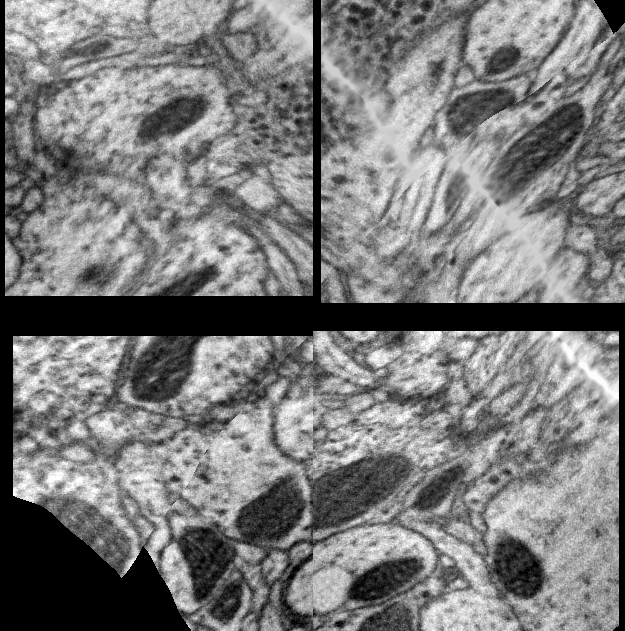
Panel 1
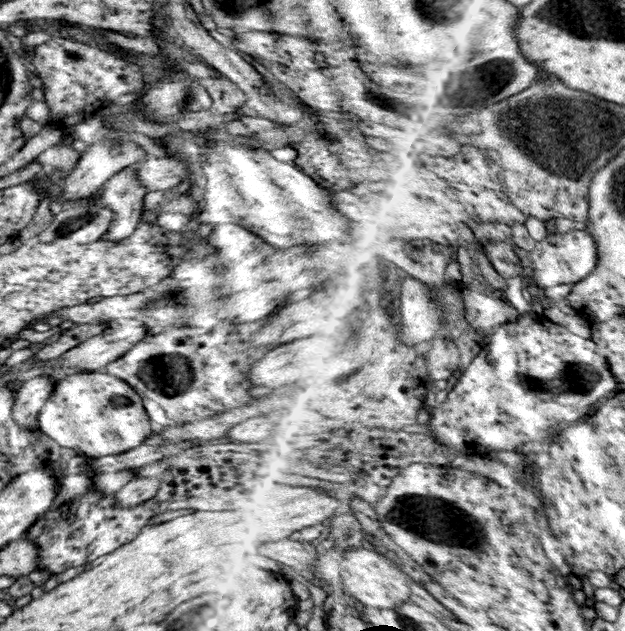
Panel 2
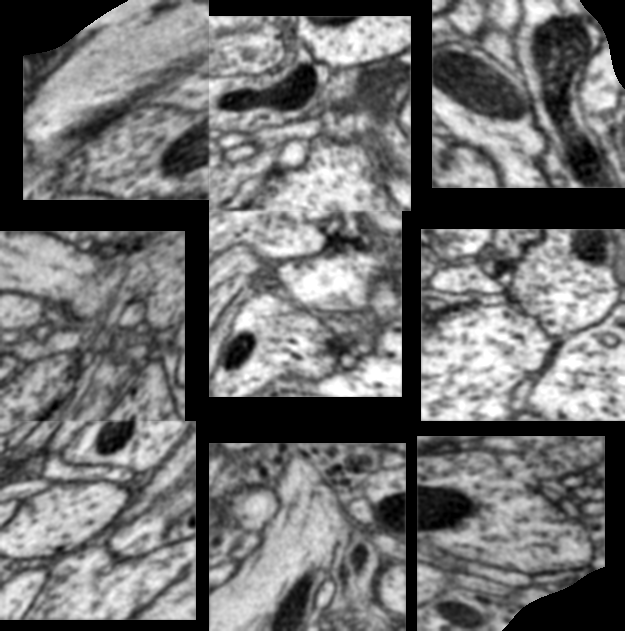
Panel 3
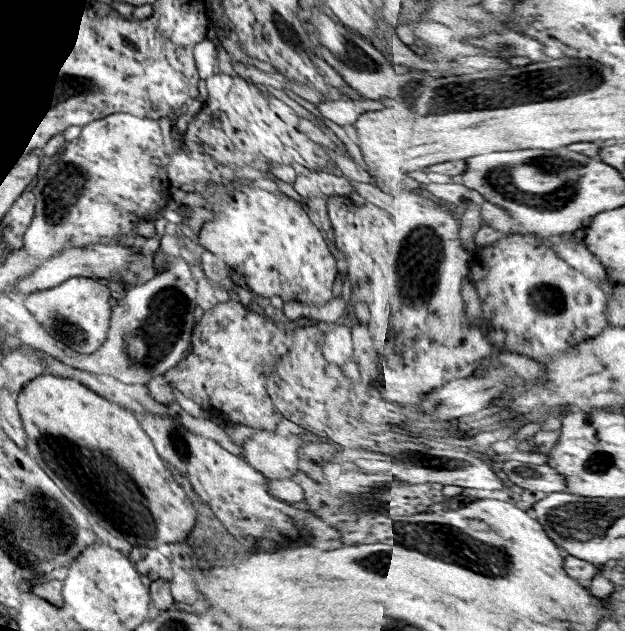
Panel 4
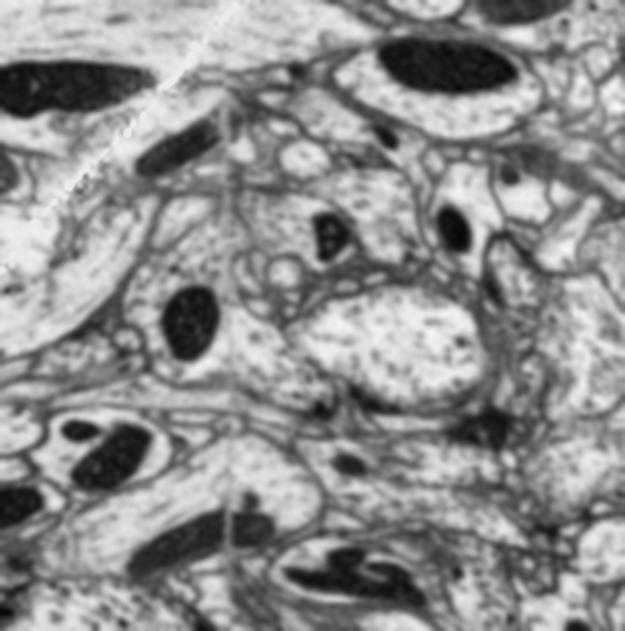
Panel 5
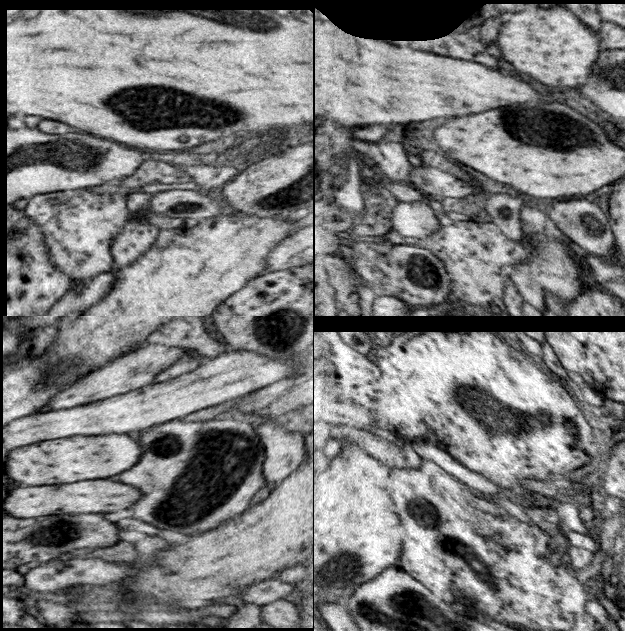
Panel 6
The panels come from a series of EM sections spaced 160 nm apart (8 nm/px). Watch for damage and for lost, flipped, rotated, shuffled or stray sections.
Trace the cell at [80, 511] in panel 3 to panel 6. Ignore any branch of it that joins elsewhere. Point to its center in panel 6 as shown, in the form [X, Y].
[54, 462]

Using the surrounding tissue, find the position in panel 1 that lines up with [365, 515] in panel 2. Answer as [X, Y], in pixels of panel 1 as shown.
[211, 75]

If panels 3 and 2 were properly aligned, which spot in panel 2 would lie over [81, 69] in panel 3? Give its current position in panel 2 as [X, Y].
[272, 19]

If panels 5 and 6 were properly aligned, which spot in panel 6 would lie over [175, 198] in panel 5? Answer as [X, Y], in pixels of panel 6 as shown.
[265, 247]

